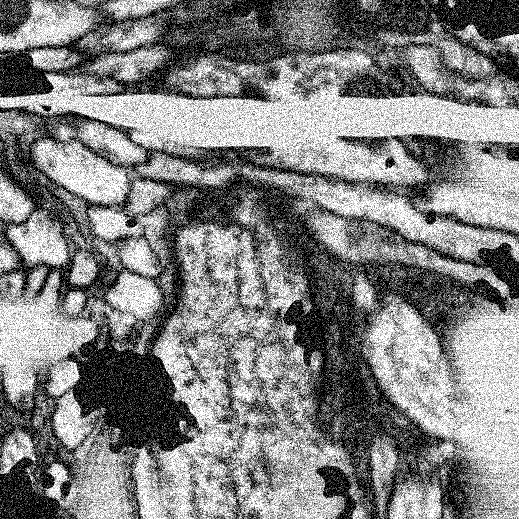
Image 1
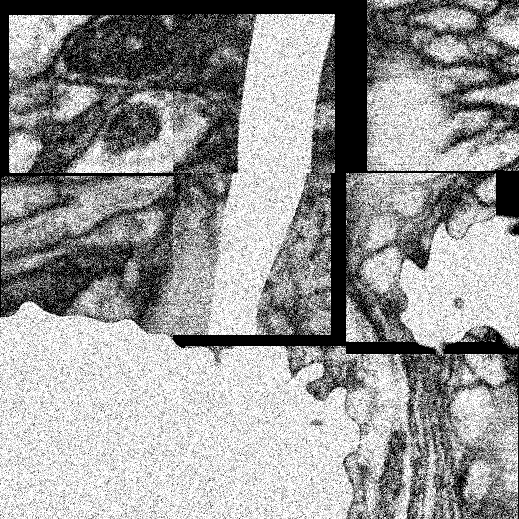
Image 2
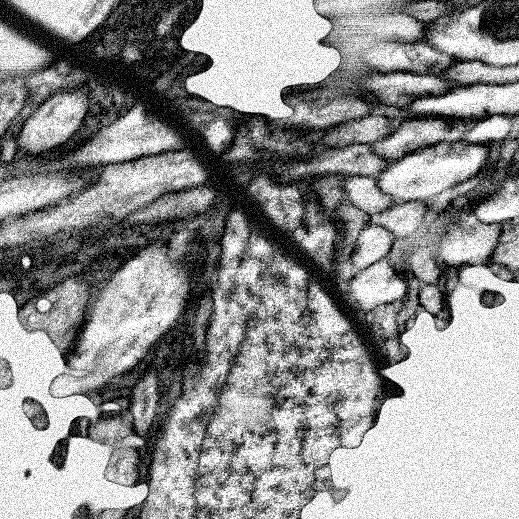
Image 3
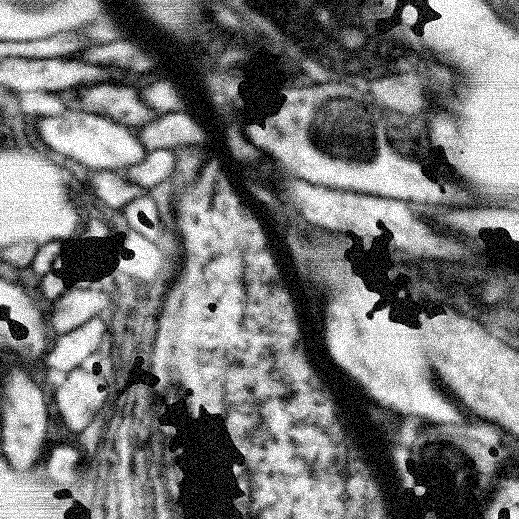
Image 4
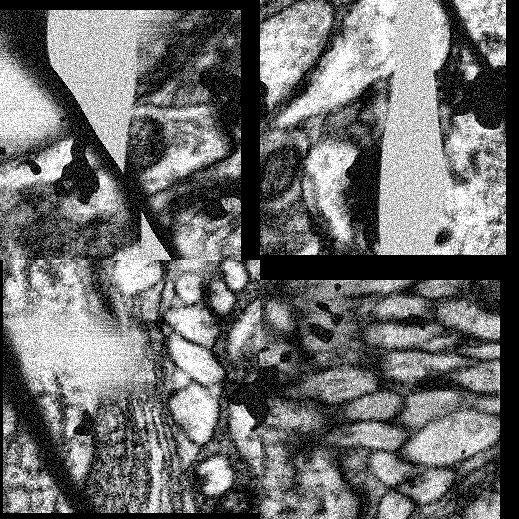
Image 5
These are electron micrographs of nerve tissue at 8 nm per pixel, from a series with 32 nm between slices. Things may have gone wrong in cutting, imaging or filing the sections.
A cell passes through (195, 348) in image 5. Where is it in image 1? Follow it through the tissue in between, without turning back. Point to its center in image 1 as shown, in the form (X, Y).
(64, 375)

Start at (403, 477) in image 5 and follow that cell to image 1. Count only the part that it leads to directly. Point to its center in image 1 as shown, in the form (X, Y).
(144, 195)

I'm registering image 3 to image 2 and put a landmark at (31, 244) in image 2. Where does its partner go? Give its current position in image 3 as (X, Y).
(67, 229)

